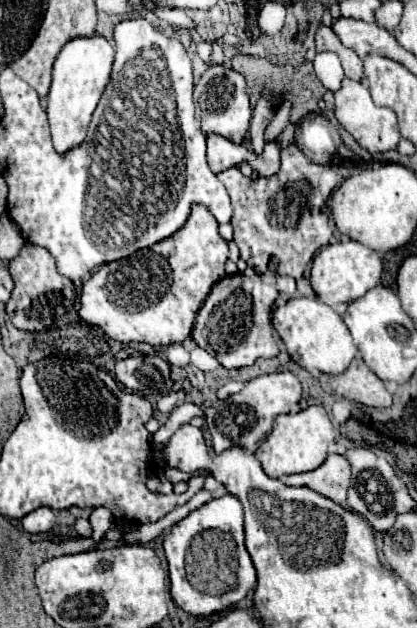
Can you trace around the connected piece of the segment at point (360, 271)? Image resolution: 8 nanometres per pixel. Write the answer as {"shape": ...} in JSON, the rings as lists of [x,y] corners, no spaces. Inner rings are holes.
{"shape":[[[340,241],[334,245],[322,247],[312,263],[312,289],[318,299],[330,307],[338,303],[352,303],[358,297],[366,295],[380,283],[382,277],[382,259],[376,251],[364,247],[358,241]]]}

